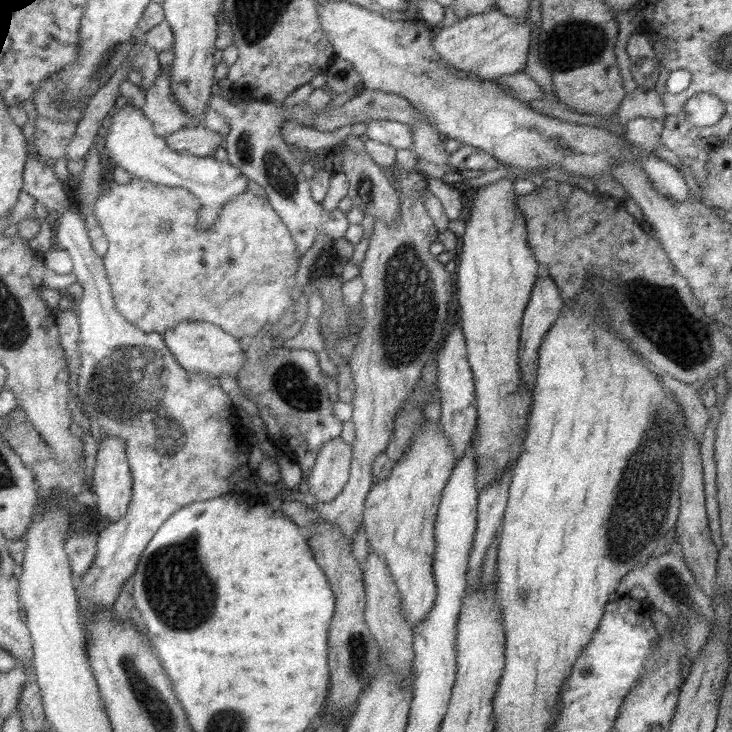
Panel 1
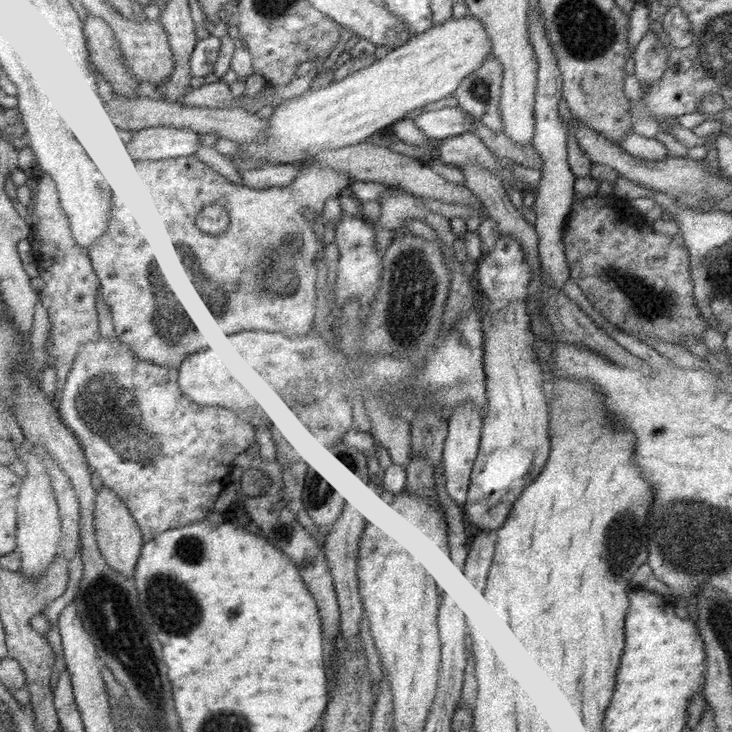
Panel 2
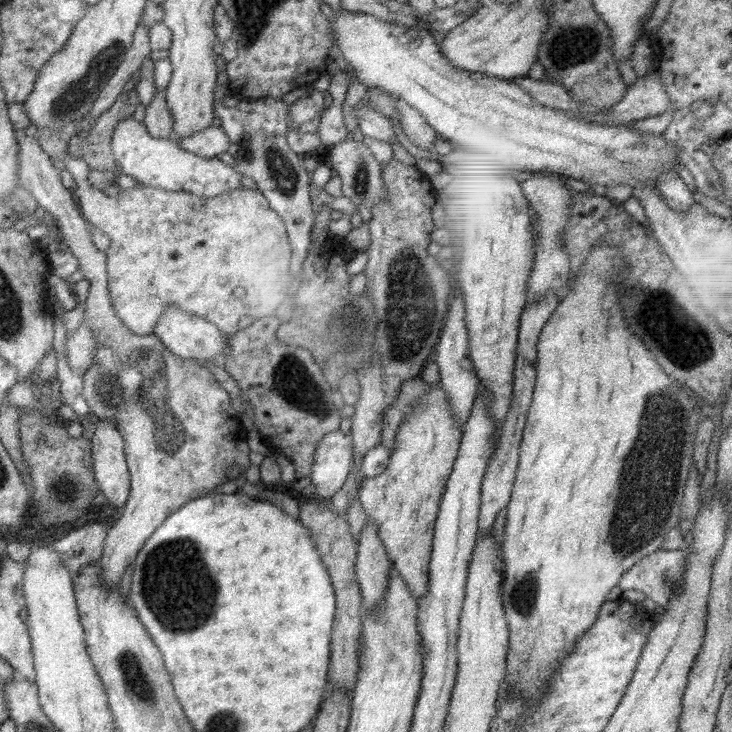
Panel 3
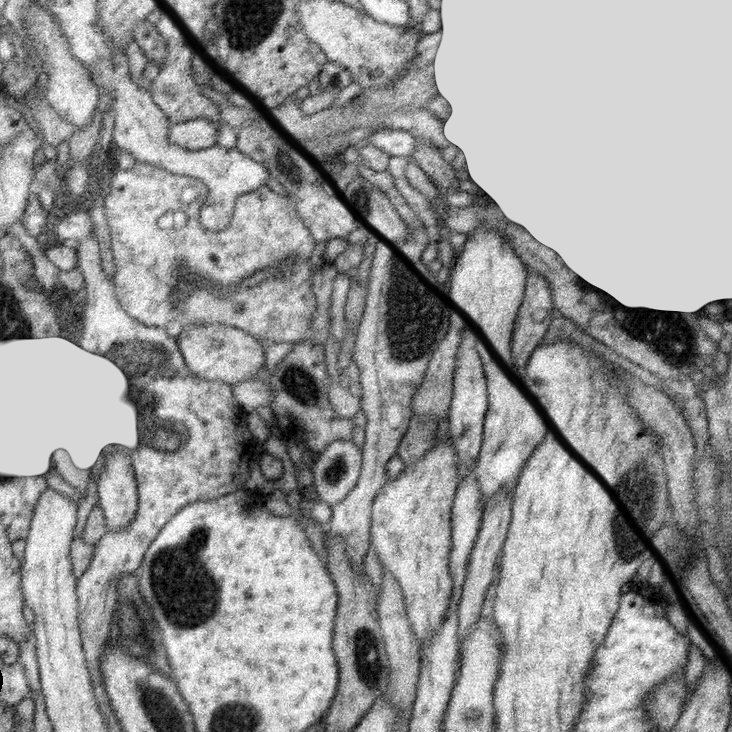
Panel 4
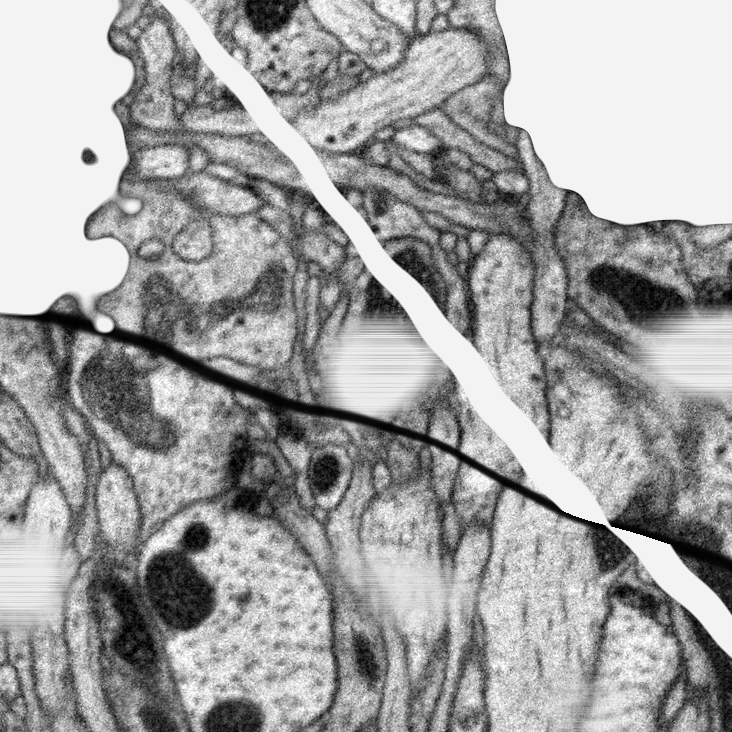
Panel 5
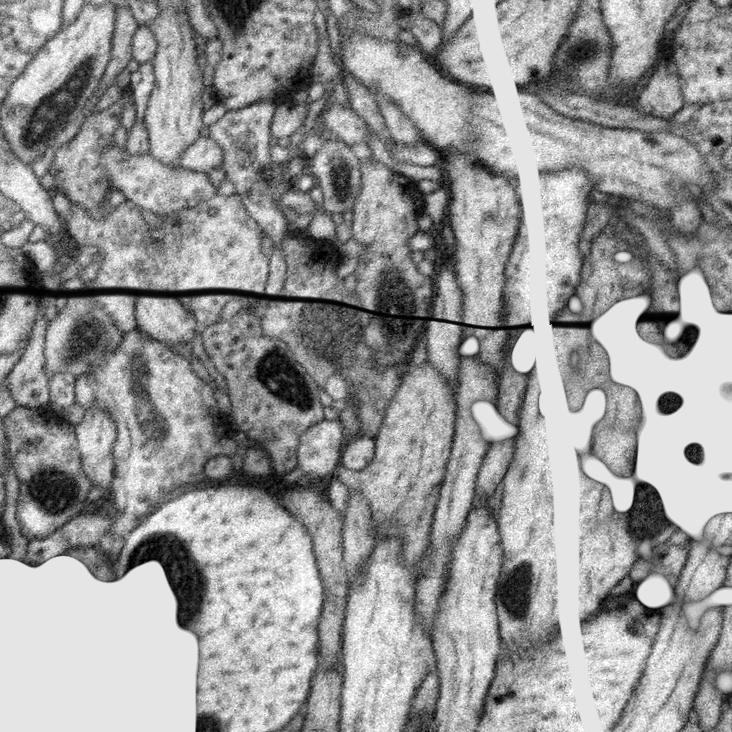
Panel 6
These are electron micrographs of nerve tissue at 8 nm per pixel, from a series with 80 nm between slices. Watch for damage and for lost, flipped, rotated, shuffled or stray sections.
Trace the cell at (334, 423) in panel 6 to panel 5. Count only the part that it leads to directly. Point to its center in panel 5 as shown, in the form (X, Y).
(330, 468)

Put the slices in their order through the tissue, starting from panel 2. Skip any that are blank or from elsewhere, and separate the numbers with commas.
2, 5, 4, 1, 3, 6

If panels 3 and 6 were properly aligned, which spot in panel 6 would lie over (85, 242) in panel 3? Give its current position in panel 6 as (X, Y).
(72, 257)

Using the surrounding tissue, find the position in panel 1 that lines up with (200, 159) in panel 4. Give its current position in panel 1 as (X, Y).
(190, 167)

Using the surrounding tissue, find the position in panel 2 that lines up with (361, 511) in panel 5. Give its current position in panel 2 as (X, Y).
(355, 521)

